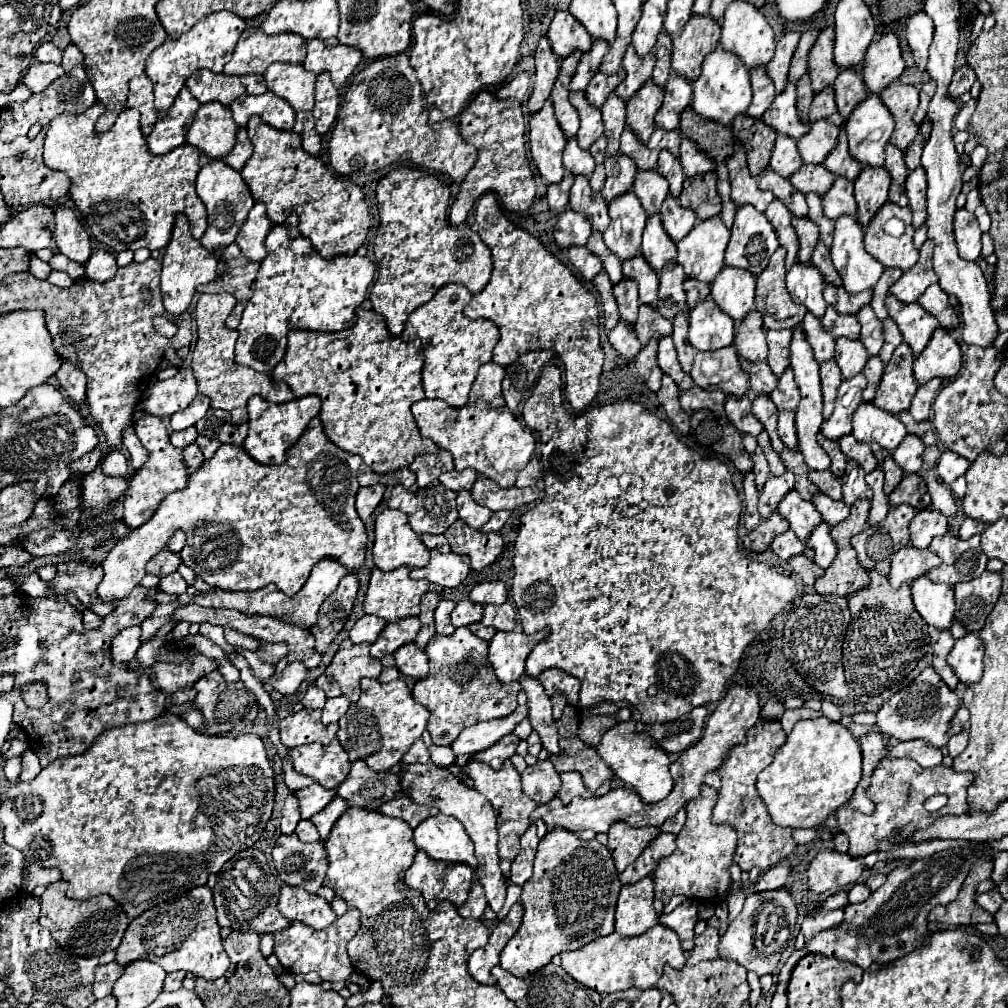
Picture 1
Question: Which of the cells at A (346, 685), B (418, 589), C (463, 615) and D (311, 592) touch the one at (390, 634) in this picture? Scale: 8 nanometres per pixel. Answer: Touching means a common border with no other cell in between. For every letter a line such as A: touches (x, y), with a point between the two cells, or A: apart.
A: touches (371, 654)
B: touches (401, 618)
C: apart
D: apart

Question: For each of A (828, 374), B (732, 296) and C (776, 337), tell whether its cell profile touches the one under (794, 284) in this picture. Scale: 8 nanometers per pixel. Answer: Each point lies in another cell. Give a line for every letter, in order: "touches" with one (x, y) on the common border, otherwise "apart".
A: apart
B: apart
C: apart

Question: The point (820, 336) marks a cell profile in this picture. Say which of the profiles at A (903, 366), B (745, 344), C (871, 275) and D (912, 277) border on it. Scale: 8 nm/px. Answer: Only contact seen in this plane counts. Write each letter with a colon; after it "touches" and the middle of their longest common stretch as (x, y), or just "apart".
A: apart
B: apart
C: apart
D: apart

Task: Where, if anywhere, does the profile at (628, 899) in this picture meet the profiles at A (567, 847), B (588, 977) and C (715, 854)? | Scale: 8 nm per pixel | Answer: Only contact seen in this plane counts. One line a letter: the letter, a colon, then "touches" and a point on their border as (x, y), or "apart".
A: touches (615, 907)
B: touches (635, 936)
C: touches (654, 885)

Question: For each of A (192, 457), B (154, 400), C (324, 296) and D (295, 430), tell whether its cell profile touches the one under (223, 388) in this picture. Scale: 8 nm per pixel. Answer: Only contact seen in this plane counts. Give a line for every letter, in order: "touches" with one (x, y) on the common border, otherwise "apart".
A: apart
B: touches (195, 379)
C: touches (245, 365)
D: touches (264, 398)

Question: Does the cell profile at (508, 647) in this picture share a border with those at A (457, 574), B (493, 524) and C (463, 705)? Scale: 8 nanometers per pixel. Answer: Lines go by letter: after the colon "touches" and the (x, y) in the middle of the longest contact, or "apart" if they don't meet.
A: apart
B: apart
C: touches (493, 668)

